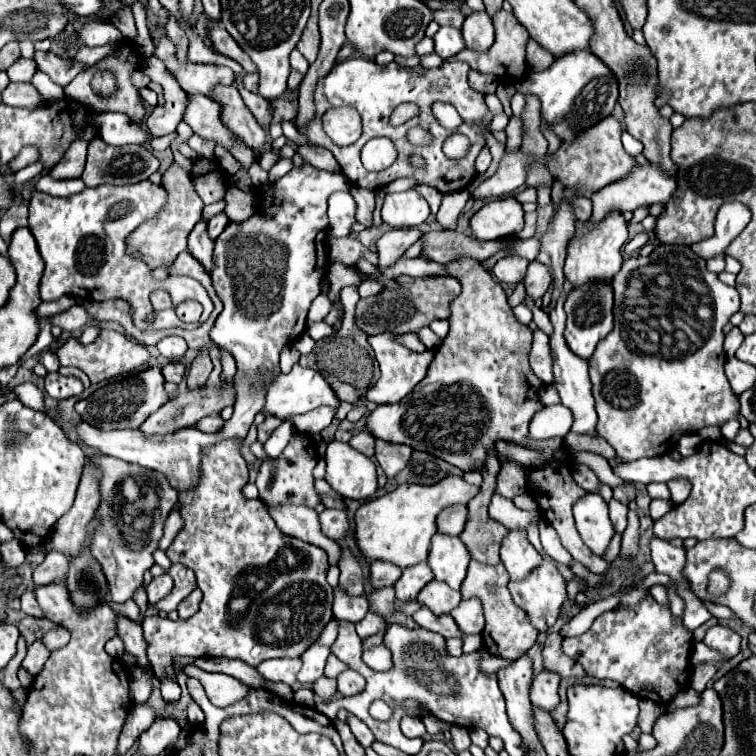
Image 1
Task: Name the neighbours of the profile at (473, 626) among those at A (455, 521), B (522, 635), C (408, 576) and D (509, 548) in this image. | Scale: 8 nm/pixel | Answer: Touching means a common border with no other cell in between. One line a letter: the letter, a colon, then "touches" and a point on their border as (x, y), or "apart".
A: apart
B: touches (482, 607)
C: apart
D: apart

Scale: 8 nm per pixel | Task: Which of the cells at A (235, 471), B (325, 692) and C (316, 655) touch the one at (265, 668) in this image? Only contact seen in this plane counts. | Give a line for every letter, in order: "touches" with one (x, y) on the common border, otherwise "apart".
A: touches (277, 657)
B: apart
C: touches (300, 668)

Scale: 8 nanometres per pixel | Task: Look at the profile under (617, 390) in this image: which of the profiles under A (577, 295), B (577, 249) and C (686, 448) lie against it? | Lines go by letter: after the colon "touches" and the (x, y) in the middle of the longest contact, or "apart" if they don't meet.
A: touches (613, 321)
B: touches (617, 271)
C: touches (683, 435)

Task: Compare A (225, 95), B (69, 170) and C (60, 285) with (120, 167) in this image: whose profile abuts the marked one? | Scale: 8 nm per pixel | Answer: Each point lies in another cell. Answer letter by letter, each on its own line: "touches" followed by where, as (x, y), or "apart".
A: apart
B: touches (85, 159)
C: touches (117, 184)

